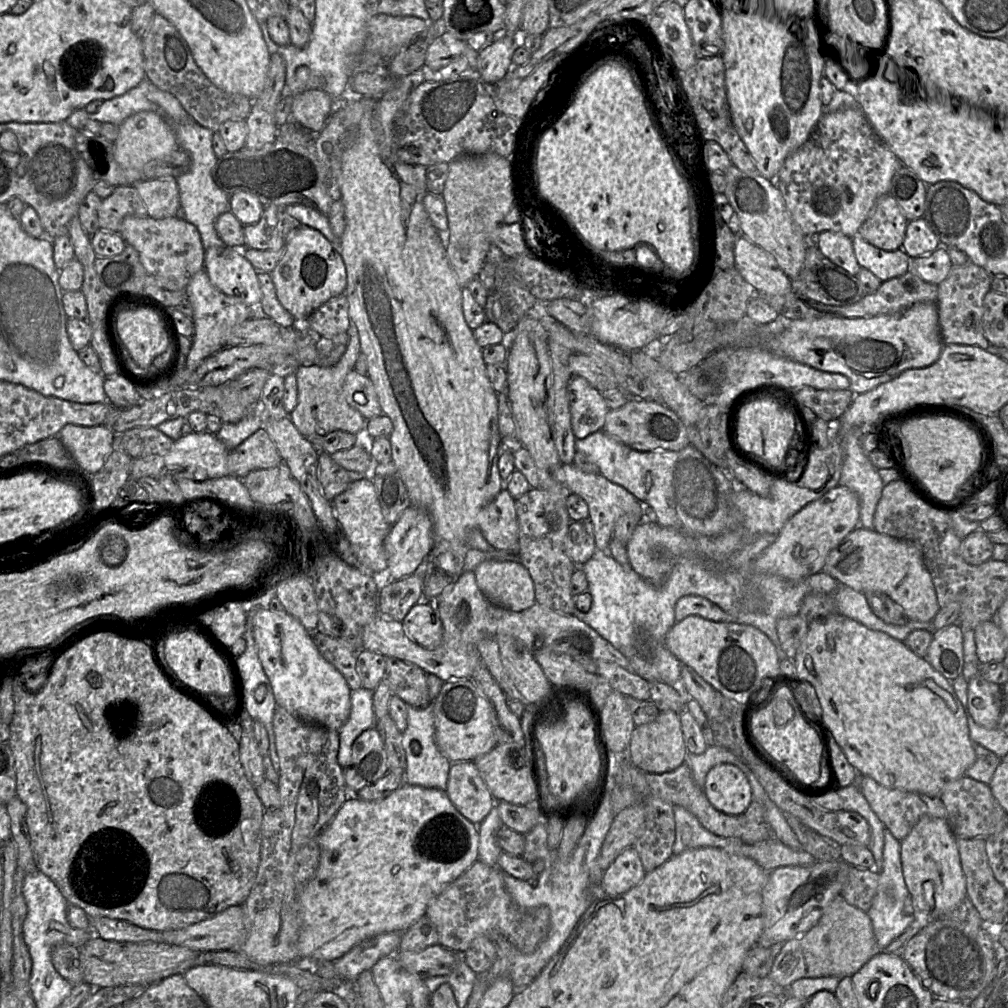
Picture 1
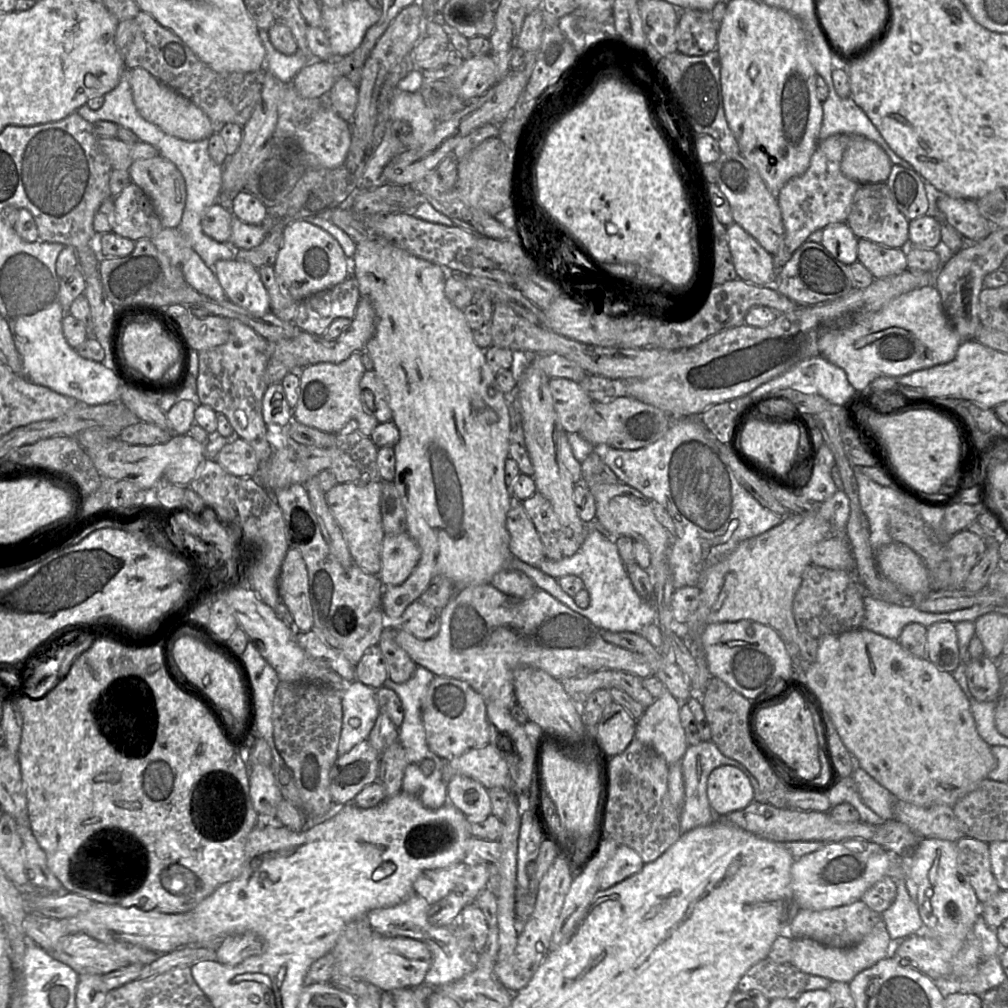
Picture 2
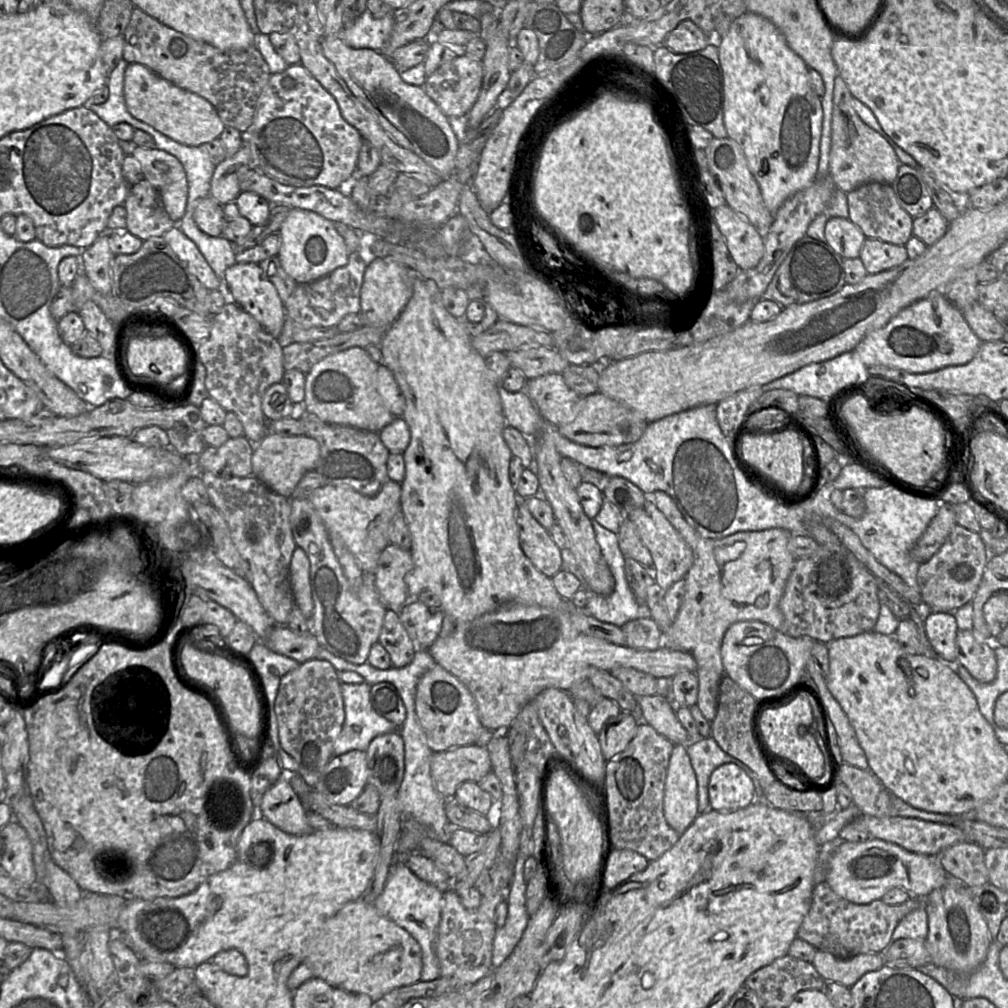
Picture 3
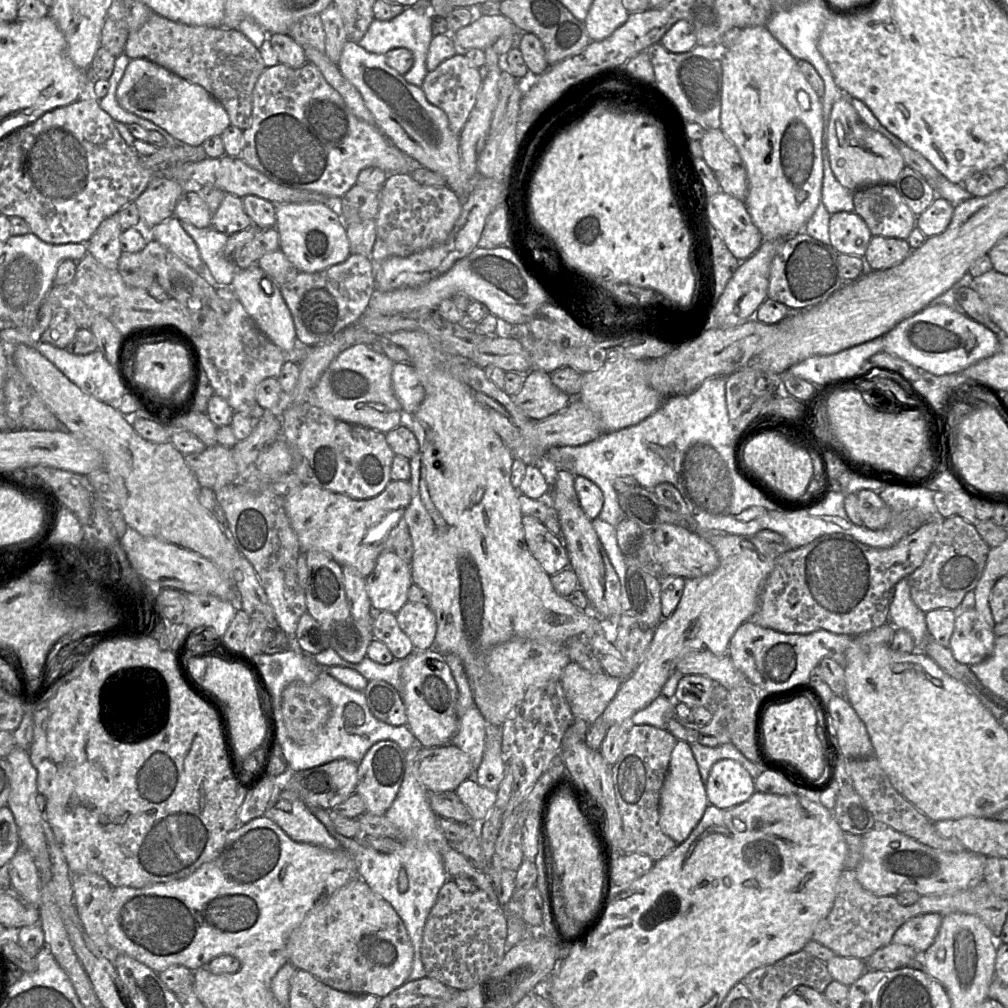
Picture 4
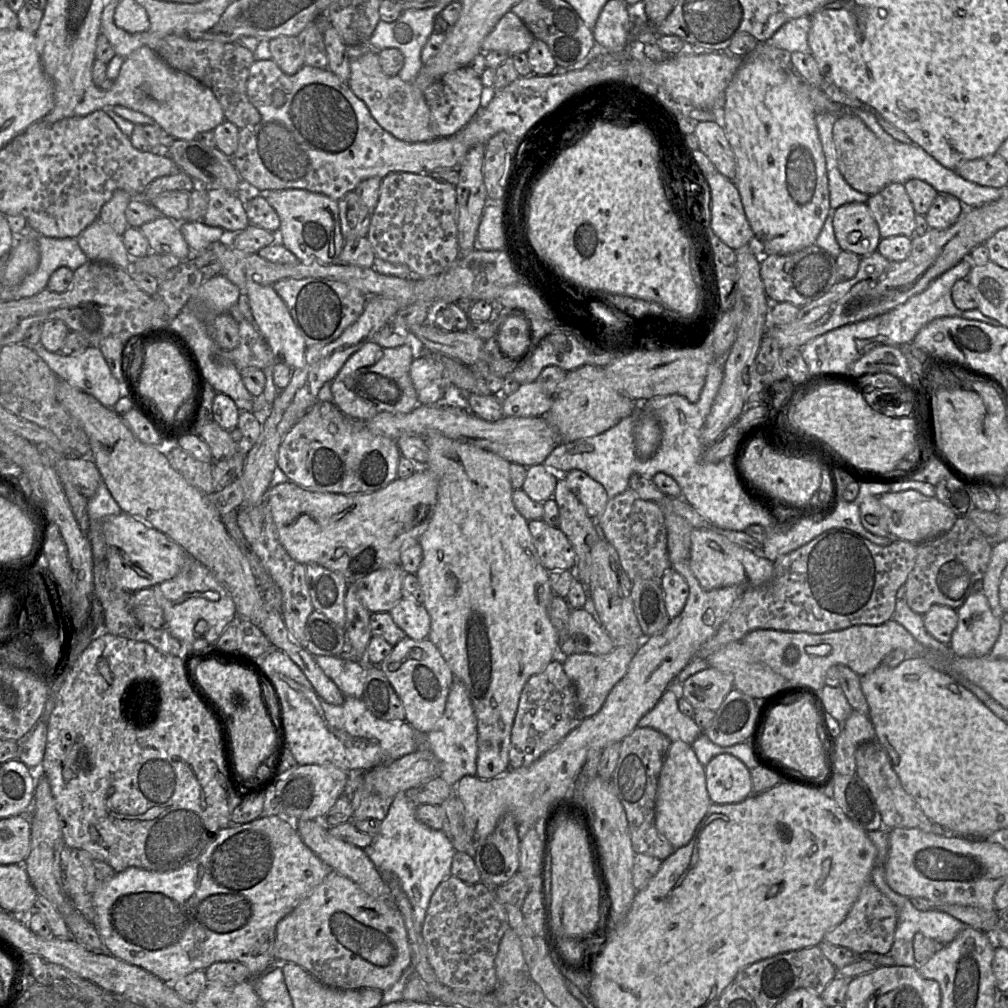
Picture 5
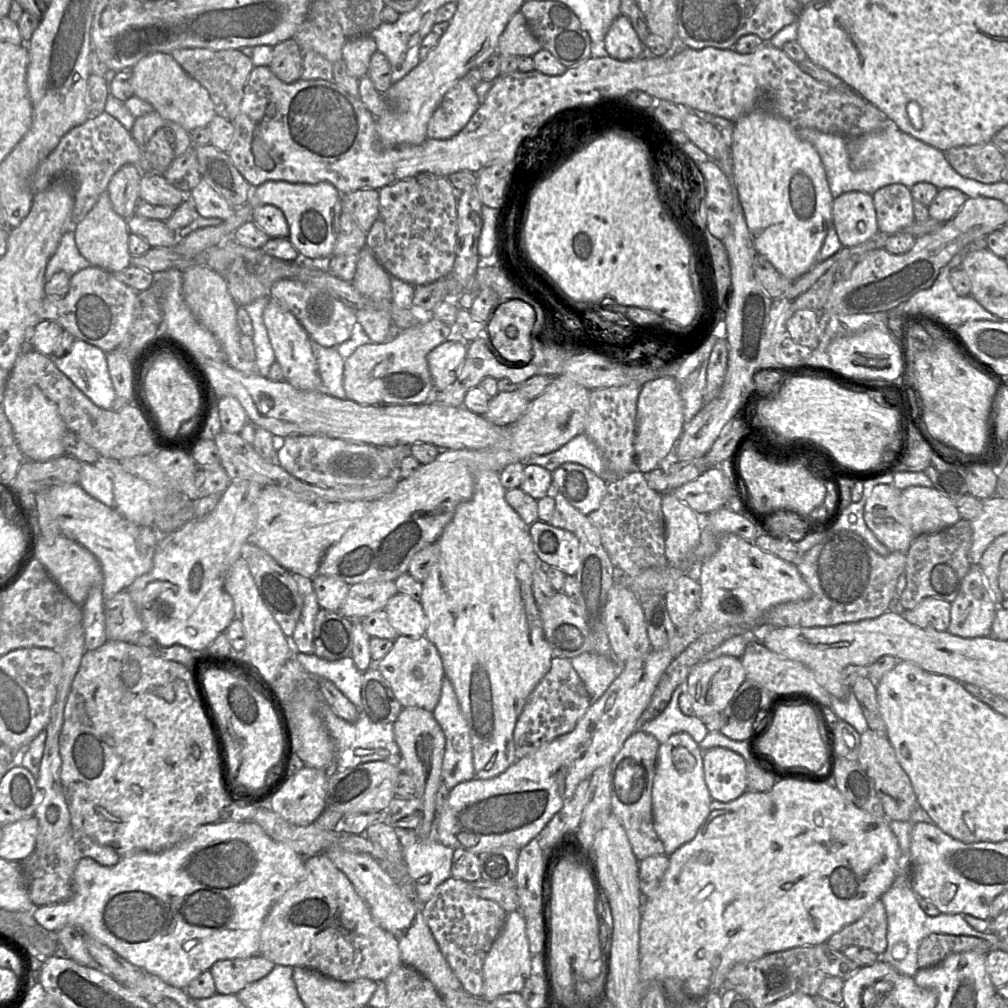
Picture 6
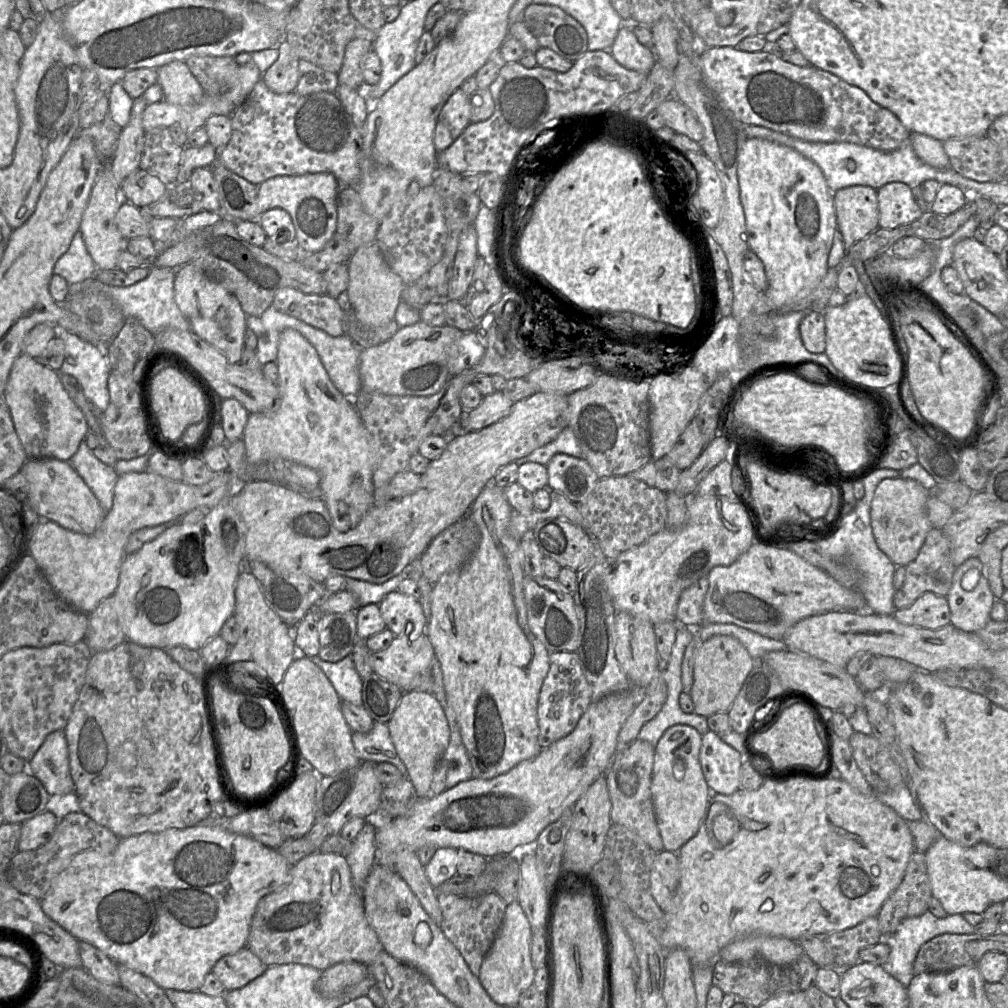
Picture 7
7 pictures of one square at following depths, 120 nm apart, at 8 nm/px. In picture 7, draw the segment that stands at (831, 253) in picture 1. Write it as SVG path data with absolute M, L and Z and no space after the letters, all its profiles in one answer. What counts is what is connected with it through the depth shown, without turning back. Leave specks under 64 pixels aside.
M863 185L845 187L833 193L833 204L845 253L855 242L880 228L877 190Z

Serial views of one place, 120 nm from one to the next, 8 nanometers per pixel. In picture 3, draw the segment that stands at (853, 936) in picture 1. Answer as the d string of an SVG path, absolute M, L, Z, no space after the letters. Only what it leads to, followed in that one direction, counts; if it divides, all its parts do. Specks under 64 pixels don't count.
M817 950L811 963L826 982L837 982L850 988L865 973L882 967L885 960L881 953L839 958L831 953Z

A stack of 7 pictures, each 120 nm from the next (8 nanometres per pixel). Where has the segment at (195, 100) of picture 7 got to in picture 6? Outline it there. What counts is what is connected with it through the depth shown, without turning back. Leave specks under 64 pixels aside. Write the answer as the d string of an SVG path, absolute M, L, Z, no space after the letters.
M157 52L142 58L132 70L133 95L149 102L164 119L175 122L186 131L208 126L216 115L209 92L194 78L188 75L170 53Z

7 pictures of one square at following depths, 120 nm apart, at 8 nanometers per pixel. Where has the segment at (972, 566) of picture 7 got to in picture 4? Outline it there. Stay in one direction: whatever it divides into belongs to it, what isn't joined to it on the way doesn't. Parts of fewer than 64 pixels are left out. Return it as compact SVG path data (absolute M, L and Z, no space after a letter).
M970 609L957 614L949 648L959 663L974 666L992 654L995 638L990 626Z

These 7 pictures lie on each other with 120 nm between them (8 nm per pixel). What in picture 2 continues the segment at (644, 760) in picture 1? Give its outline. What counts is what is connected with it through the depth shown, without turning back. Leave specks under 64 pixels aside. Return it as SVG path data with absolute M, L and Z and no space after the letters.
M666 689L658 699L655 699L652 705L646 708L636 724L634 738L652 748L665 759L668 765L680 762L688 748L685 732L680 721L681 704L682 702L676 700Z

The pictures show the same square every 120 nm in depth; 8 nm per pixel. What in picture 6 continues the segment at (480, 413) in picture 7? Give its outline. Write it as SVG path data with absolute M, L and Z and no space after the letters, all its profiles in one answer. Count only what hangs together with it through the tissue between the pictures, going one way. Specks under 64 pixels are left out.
M518 389L498 392L491 398L488 409L482 416L493 424L507 426L516 422L524 414L530 401Z

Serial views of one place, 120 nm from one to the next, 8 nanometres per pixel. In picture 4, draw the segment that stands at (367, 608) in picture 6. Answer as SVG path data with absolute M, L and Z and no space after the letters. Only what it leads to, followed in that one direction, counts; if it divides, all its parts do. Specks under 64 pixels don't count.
M394 550L382 552L366 580L367 593L375 612L396 614L409 600L411 565Z

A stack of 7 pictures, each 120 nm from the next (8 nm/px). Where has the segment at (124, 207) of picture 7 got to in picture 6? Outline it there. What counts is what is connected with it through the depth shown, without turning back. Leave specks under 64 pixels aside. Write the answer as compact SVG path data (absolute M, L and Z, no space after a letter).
M133 214L127 220L130 233L142 237L152 248L173 248L178 234L168 228L166 221L148 219Z

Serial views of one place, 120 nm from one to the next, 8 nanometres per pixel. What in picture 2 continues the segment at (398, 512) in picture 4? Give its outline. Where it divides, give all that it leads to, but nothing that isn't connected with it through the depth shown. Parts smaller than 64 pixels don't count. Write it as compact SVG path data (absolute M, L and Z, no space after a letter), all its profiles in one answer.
M382 481L368 484L341 483L326 493L331 513L343 530L354 563L364 571L378 575L381 570L381 551L385 537L380 510Z

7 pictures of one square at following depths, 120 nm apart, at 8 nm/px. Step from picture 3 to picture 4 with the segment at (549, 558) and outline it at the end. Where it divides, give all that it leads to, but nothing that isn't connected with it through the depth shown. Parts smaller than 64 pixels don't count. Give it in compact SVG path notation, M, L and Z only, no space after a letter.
M523 515L522 525L529 551L542 570L552 576L565 568L570 568L570 560L562 536L553 535L535 517Z

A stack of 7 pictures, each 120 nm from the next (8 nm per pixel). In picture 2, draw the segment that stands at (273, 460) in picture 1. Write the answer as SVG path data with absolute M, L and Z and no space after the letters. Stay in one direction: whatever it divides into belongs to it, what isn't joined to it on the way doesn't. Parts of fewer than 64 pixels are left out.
M240 437L225 445L214 460L237 477L252 478L259 469L254 448Z

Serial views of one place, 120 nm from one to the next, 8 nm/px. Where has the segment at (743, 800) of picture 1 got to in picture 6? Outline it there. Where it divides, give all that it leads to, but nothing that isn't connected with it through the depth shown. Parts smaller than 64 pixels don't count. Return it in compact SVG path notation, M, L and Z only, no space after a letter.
M722 747L703 751L704 780L712 800L728 803L748 790L747 761Z

